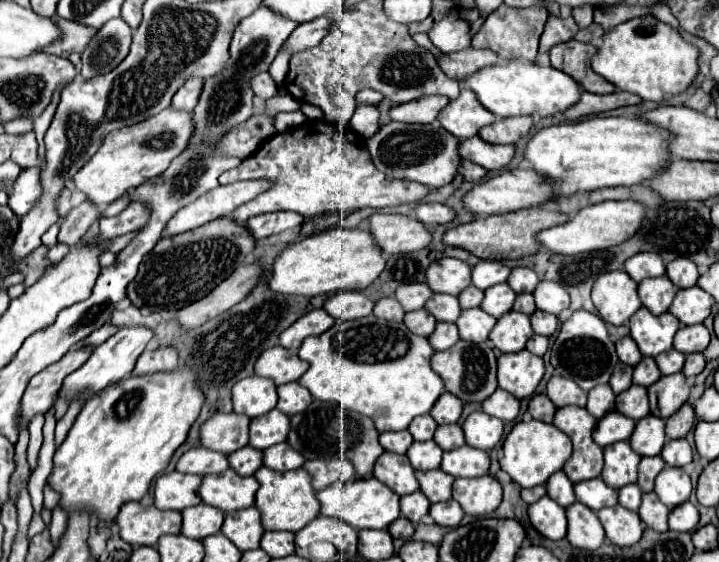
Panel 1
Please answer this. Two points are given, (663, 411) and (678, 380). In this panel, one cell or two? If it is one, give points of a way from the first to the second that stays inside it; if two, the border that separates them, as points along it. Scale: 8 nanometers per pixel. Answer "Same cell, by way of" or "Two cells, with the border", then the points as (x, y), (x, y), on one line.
Same cell, by way of (668, 400)

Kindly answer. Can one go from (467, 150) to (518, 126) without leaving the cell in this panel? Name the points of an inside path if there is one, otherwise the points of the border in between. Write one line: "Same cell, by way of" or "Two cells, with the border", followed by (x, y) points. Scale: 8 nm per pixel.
Two cells, with the border (478, 135), (480, 136), (480, 138), (483, 138), (486, 142), (492, 144), (507, 144), (514, 146)

